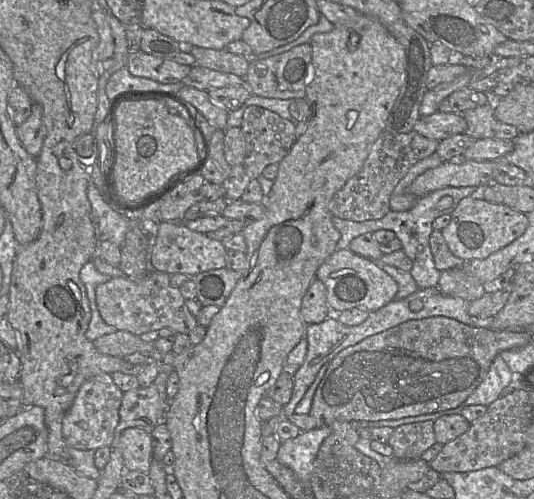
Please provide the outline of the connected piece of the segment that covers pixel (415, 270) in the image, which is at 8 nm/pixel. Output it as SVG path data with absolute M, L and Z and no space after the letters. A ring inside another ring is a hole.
M446 187L429 193L426 196L418 198L415 205L402 212L390 210L384 217L377 220L368 220L363 222L355 222L346 219L341 219L336 216L332 217L334 227L340 232L341 237L337 242L337 249L349 248L350 242L365 233L373 233L378 230L391 230L396 234L396 237L402 243L402 250L405 252L406 257L411 259L413 267L410 271L412 277L416 281L419 289L427 289L438 287L438 282L441 276L434 263L434 258L430 248L430 236L433 232L433 222L446 214L452 214L458 207L460 201L469 196L480 195L482 188L476 187ZM450 196L453 198L453 204L450 208L438 210L438 202L441 198Z

